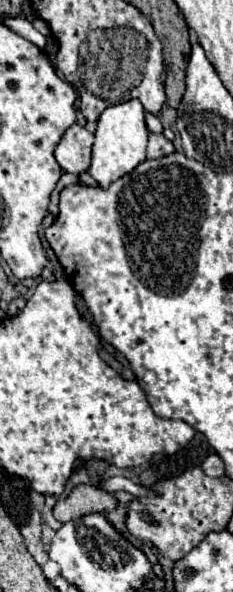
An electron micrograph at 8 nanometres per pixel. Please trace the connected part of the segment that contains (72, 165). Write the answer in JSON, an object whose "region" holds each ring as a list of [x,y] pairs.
{"region":[[[74,124],[56,146],[54,152],[56,162],[64,172],[80,176],[82,172],[88,172],[92,164],[92,146],[94,146],[94,134]]]}

